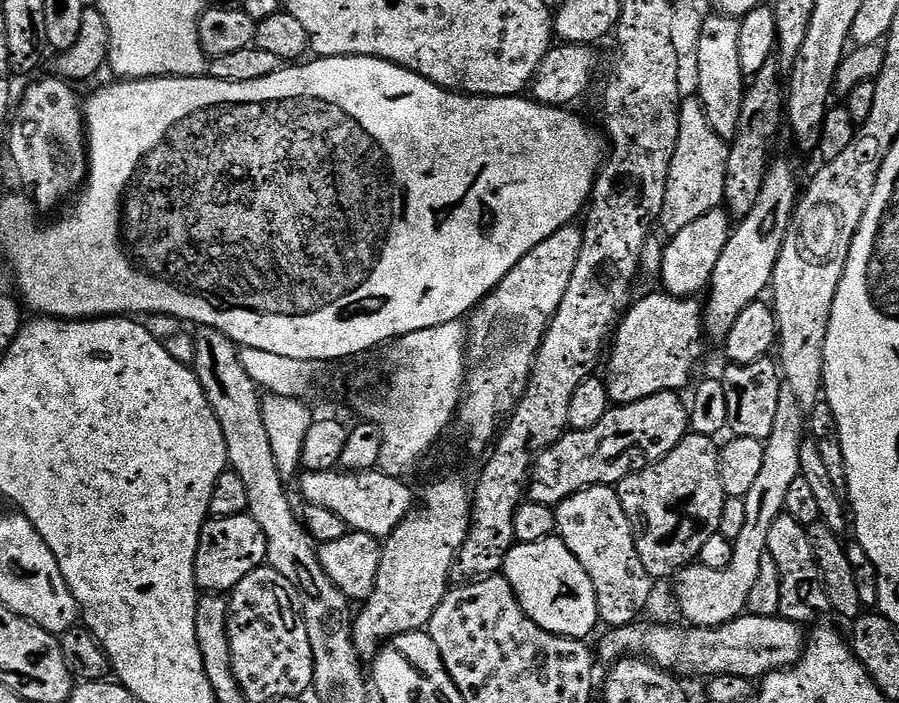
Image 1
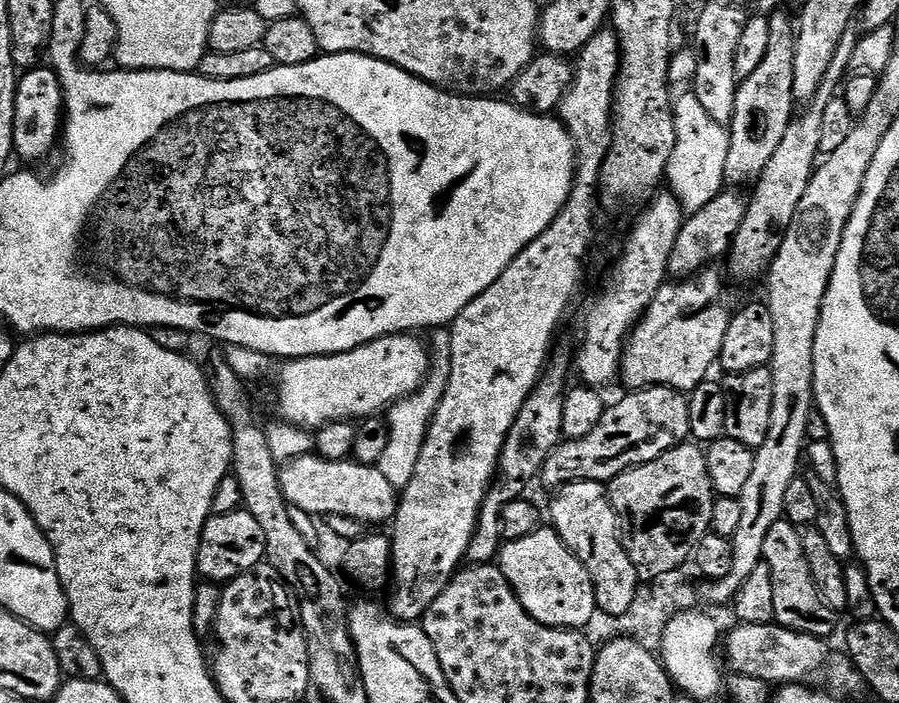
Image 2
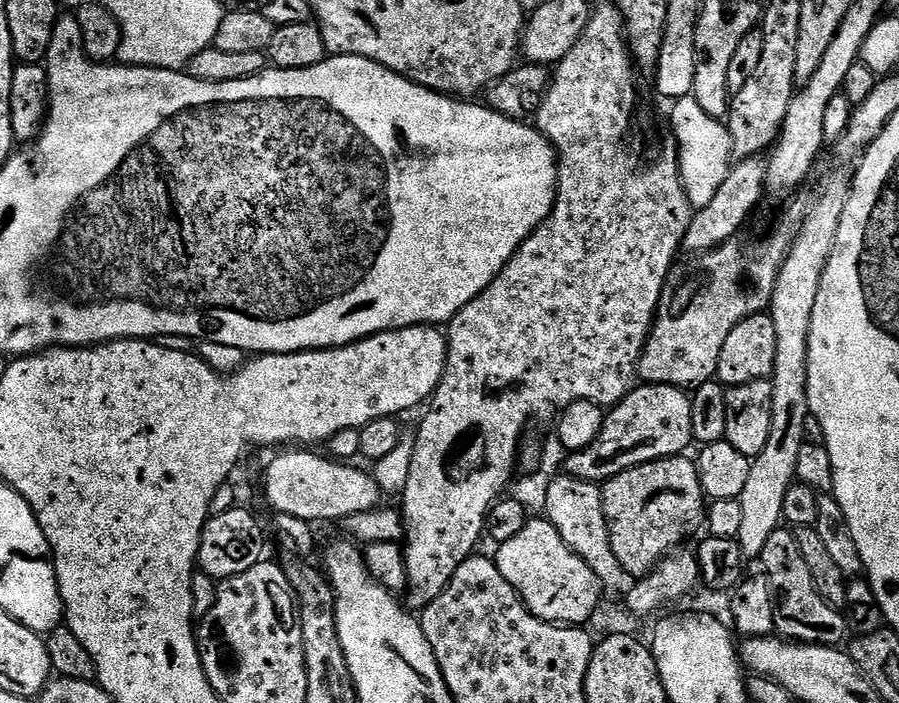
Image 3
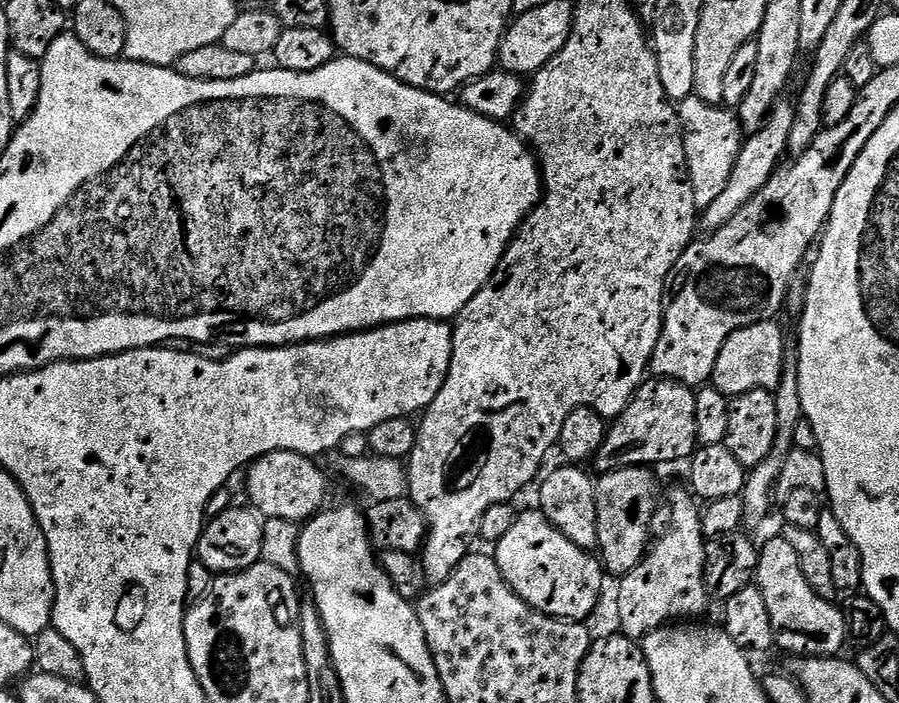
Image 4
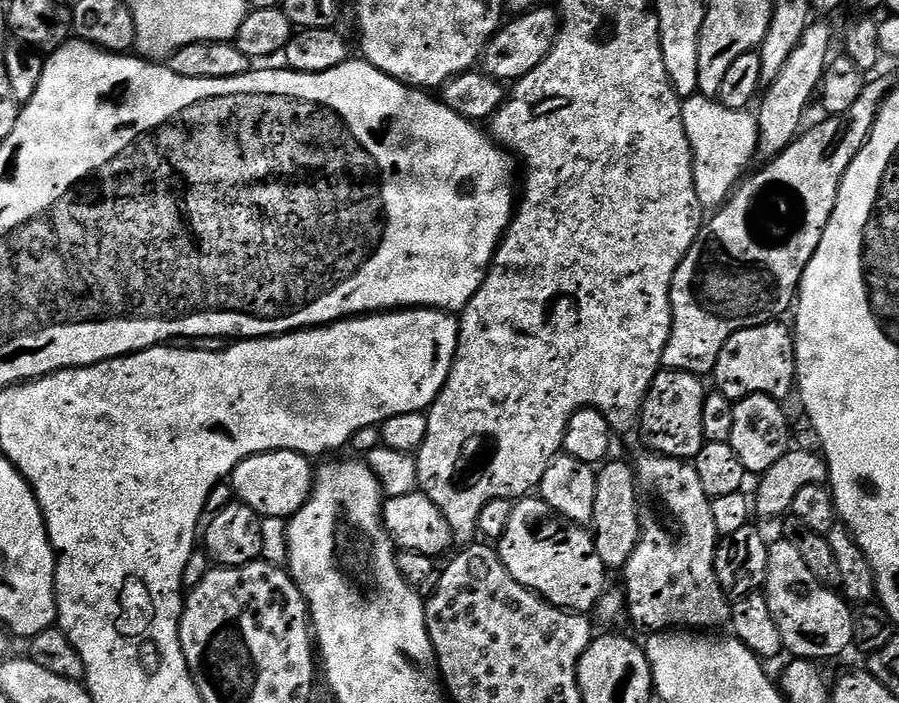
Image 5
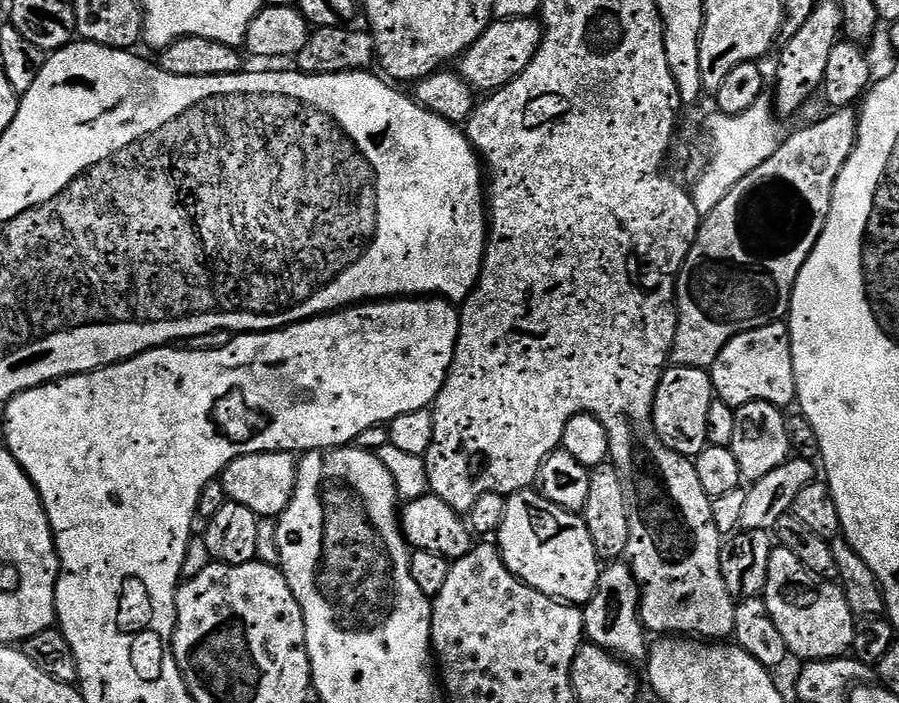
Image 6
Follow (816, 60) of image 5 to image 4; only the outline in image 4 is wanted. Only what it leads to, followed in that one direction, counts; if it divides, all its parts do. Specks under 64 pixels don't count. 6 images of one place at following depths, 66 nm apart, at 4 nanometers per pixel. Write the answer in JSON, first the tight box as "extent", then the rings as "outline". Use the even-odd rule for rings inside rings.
{"extent":[698,99,796,234],"outline":[[[791,99],[777,100],[770,114],[764,119],[762,130],[751,133],[741,143],[740,153],[734,162],[734,170],[730,174],[730,182],[726,182],[722,194],[718,194],[718,198],[714,198],[710,206],[702,209],[698,224],[705,233],[711,234],[726,226],[726,222],[730,222],[730,218],[734,218],[734,214],[738,214],[738,210],[742,210],[742,206],[746,206],[746,202],[750,202],[750,198],[754,198],[754,194],[758,194],[758,190],[762,190],[762,186],[766,186],[766,182],[774,175],[776,169],[781,167],[785,159],[783,156],[788,152],[790,129],[794,126],[795,113],[796,106]]]}

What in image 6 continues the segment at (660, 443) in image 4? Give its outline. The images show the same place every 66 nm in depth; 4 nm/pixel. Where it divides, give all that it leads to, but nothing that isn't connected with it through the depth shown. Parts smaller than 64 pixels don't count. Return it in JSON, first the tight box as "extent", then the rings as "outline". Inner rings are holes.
{"extent":[652,364,713,458],"outline":[[[681,364],[665,368],[652,403],[652,417],[660,441],[679,456],[695,458],[709,445],[706,422],[713,399],[711,371]]]}

